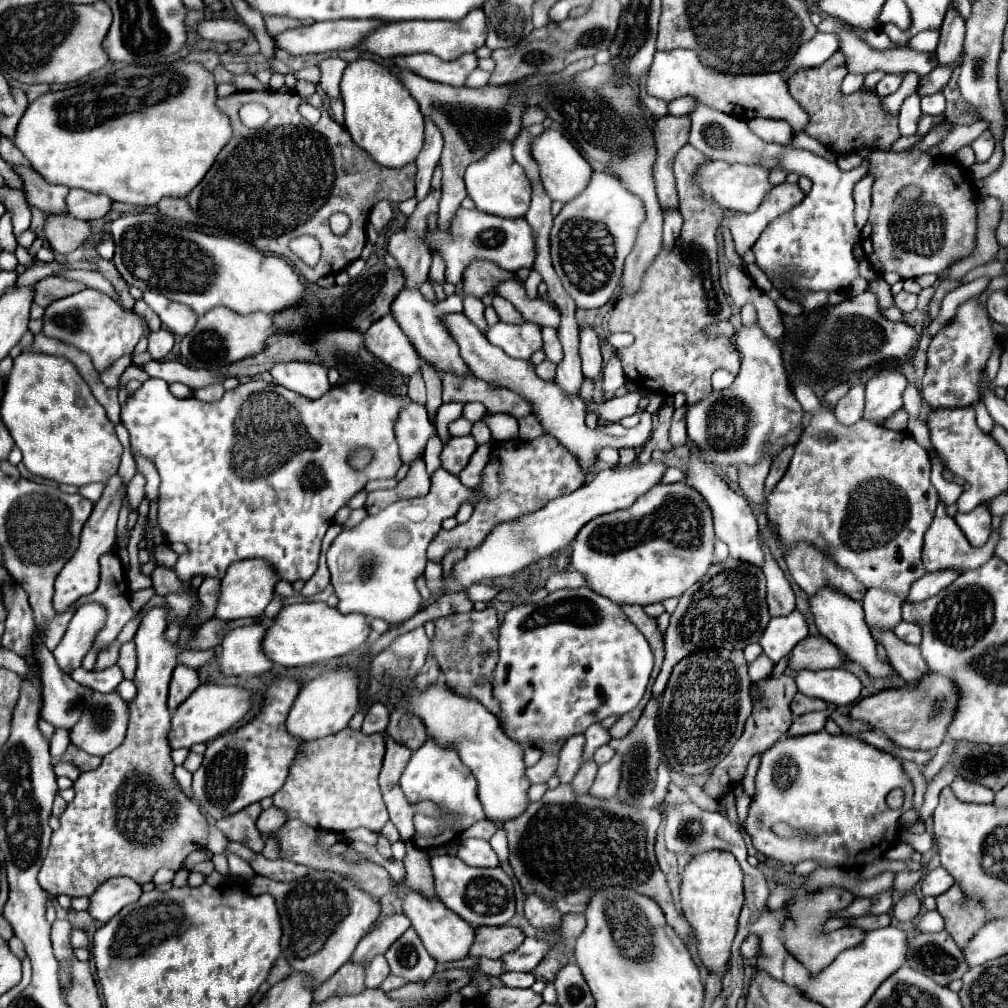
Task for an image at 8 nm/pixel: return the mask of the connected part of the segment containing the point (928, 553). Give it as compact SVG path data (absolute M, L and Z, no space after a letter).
M939 502L937 506L937 514L933 524L929 526L929 530L925 532L925 546L923 546L923 566L927 572L937 572L937 570L945 570L945 568L953 568L953 570L971 570L971 568L979 568L981 564L985 564L995 550L999 532L995 530L991 534L991 538L987 540L985 546L981 548L971 548L971 544L967 542L967 538L963 536L963 532L959 530L959 526L955 524L955 520L951 516L947 516L945 512L945 504Z

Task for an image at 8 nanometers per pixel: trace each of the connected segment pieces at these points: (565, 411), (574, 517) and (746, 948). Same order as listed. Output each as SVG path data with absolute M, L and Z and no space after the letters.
M445 314L441 318L443 326L449 330L449 334L453 336L453 340L459 346L459 354L463 358L463 362L467 364L467 368L471 370L473 376L497 384L501 388L509 388L513 392L517 392L523 400L527 400L531 404L531 414L537 416L537 420L541 422L543 430L551 436L555 436L563 446L567 446L569 452L573 452L573 456L577 458L577 462L581 464L583 472L589 472L591 466L595 464L597 458L597 450L611 446L611 448L641 448L651 434L651 414L647 410L641 412L641 422L635 428L624 430L620 423L606 423L605 426L597 426L597 428L589 428L585 424L583 418L583 410L585 404L581 402L579 396L561 396L561 388L557 388L557 382L553 384L545 384L539 380L539 376L533 372L535 366L531 362L525 360L513 360L511 356L505 356L505 352L501 352L497 346L489 344L489 340L485 340L485 336L477 330L475 324L471 324L467 320L465 314Z
M649 460L647 464L633 462L629 466L619 464L615 468L601 470L591 482L585 482L579 490L551 500L545 508L541 508L533 514L527 514L519 520L499 524L497 528L493 528L493 532L485 538L485 542L479 548L469 552L465 556L465 560L455 564L453 576L465 588L475 582L481 582L481 580L497 578L495 574L513 576L517 570L521 570L529 564L535 564L541 558L559 552L561 548L567 548L575 540L577 532L589 520L593 520L601 514L629 508L639 496L643 496L645 492L649 492L653 486L657 486L661 482L665 470L667 470L667 464L659 462L659 460Z
M749 934L749 936L745 938L745 942L741 944L741 954L743 954L745 958L757 958L757 956L761 956L759 938L757 938L755 934Z

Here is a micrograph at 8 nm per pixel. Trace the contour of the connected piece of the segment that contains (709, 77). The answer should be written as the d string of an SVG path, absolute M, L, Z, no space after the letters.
M669 50L655 52L655 60L651 64L651 74L647 82L649 94L671 102L681 96L701 96L701 102L713 104L713 108L727 112L731 116L751 120L755 116L761 118L779 118L789 122L795 130L803 130L809 122L807 112L799 108L799 104L787 92L787 82L781 72L765 72L765 74L725 74L715 68L709 68L701 62L695 50Z

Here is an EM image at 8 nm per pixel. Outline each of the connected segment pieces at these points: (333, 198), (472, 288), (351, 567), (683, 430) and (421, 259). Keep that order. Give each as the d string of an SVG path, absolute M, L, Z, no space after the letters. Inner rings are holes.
M233 92L225 98L219 98L217 108L223 114L227 114L231 120L231 128L233 128L231 140L219 152L213 168L209 168L209 172L199 182L199 186L195 186L183 198L169 198L169 196L163 198L157 204L159 212L169 218L187 222L187 224L195 226L197 230L203 230L203 232L209 232L215 236L223 236L223 232L225 232L225 234L237 236L239 240L243 240L247 244L253 244L255 248L259 248L263 252L283 256L285 260L295 264L299 274L303 274L309 282L317 282L323 276L337 276L341 270L345 270L345 266L349 266L353 260L357 260L361 256L361 250L365 246L365 226L367 226L371 208L379 200L403 202L403 200L409 200L415 196L417 166L411 162L399 170L395 170L395 168L387 170L385 166L377 164L363 148L355 146L355 142L351 140L345 126L337 124L325 112L321 96L311 97L308 101L321 112L323 110L323 116L317 124L305 122L305 118L297 110L301 98L293 92ZM247 102L261 102L267 106L271 116L263 128L249 130L247 126L241 124L239 108ZM335 212L343 212L351 220L351 226L343 236L335 236L329 228L329 218ZM303 234L315 236L321 244L321 260L315 268L309 268L307 264L303 264L289 250L289 242L295 236L303 236Z
M473 260L469 268L463 272L465 282L465 294L473 294L477 298L483 298L489 290L495 290L499 282L505 282L513 278L507 270L501 270L497 264L489 260Z
M439 468L433 472L431 490L423 498L399 500L375 516L367 516L355 528L345 528L327 550L331 584L343 614L359 612L369 618L383 618L389 624L403 624L421 610L421 594L415 586L427 564L427 546L441 530L441 522L457 514L461 502L477 502L471 488L465 488L455 474Z
M687 406L675 408L675 412L673 412L673 418L671 418L671 430L669 430L669 438L671 438L673 446L687 444L687 424L685 424L685 414L687 414Z
M437 166L429 196L417 204L417 210L409 218L407 230L393 234L387 246L389 254L395 256L399 262L399 268L405 276L405 288L417 288L429 276L431 250L425 244L425 234L427 234L429 214L439 210L439 192L435 188L439 186L439 178L441 178L441 168Z

